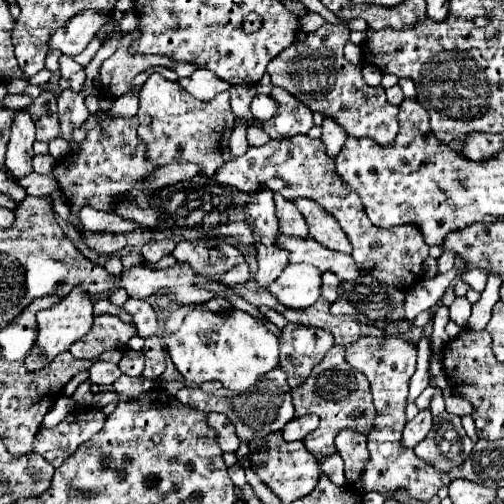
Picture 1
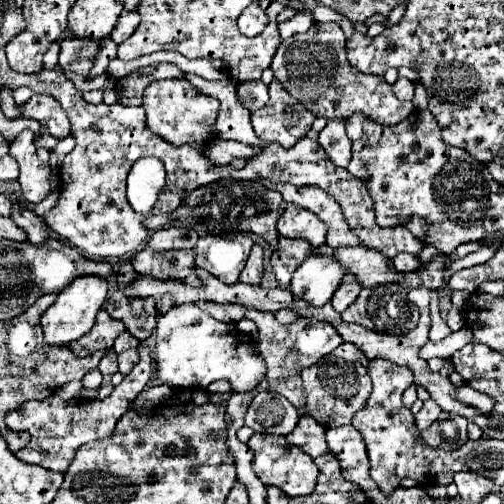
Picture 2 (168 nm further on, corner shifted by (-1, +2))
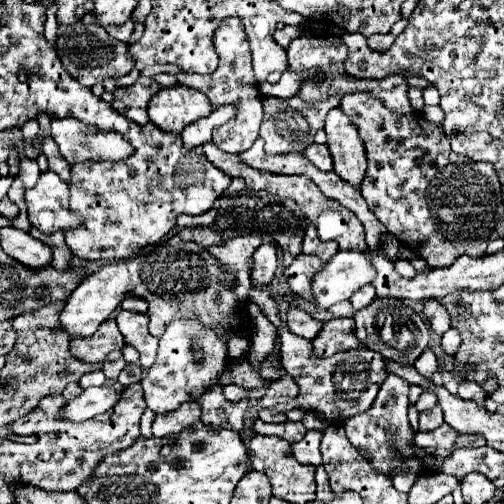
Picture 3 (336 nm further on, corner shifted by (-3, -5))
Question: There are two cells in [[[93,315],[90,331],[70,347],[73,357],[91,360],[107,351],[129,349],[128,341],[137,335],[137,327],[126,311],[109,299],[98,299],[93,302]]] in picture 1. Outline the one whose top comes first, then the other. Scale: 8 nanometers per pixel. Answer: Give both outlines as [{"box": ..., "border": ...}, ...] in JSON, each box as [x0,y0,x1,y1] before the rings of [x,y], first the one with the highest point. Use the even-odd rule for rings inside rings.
[{"box":[93,299,133,322],"border":[[[98,299],[98,301],[93,302],[93,315],[102,316],[103,314],[113,314],[124,322],[133,322],[132,317],[123,311],[121,307],[115,306],[109,299]]]},{"box":[69,314,137,360],"border":[[[113,314],[94,316],[92,328],[87,335],[70,347],[69,352],[80,360],[95,359],[101,353],[129,349],[128,341],[137,335],[137,327],[133,322],[122,321]]]}]

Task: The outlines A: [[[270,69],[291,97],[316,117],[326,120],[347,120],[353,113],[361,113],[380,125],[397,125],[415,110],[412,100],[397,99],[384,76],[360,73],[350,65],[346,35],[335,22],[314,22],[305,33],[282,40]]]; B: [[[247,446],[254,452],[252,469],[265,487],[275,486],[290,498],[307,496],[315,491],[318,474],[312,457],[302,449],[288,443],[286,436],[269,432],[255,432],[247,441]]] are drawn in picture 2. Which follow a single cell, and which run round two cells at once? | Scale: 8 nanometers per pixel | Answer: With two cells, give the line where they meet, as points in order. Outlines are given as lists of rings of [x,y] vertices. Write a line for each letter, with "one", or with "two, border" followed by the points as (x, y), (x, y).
A: one
B: one

